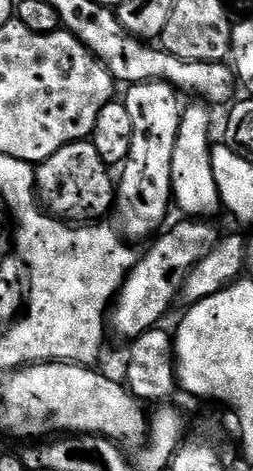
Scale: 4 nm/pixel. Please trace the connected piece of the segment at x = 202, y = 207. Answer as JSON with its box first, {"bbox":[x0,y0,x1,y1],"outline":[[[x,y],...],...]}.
{"bbox":[170,101,222,220],"outline":[[[192,101],[182,110],[182,121],[178,125],[178,141],[174,144],[173,164],[170,165],[172,198],[175,206],[180,207],[180,215],[189,219],[211,220],[211,215],[222,211],[218,184],[214,181],[211,151],[212,115],[209,104],[203,101]]]}

